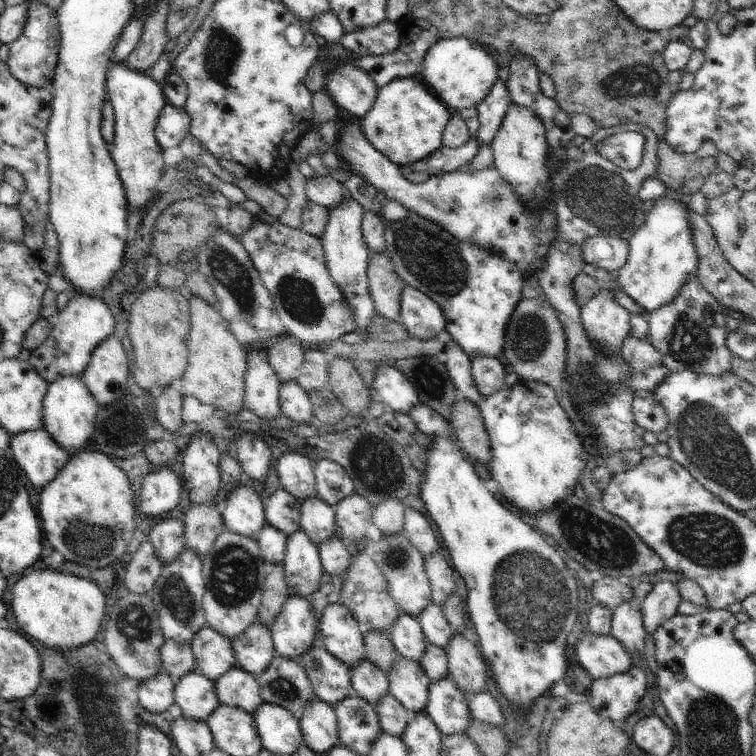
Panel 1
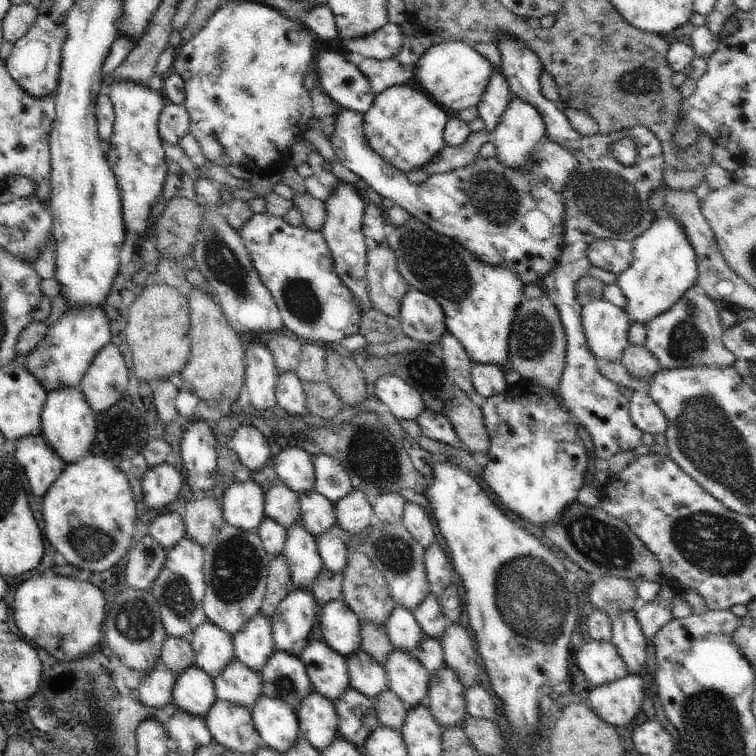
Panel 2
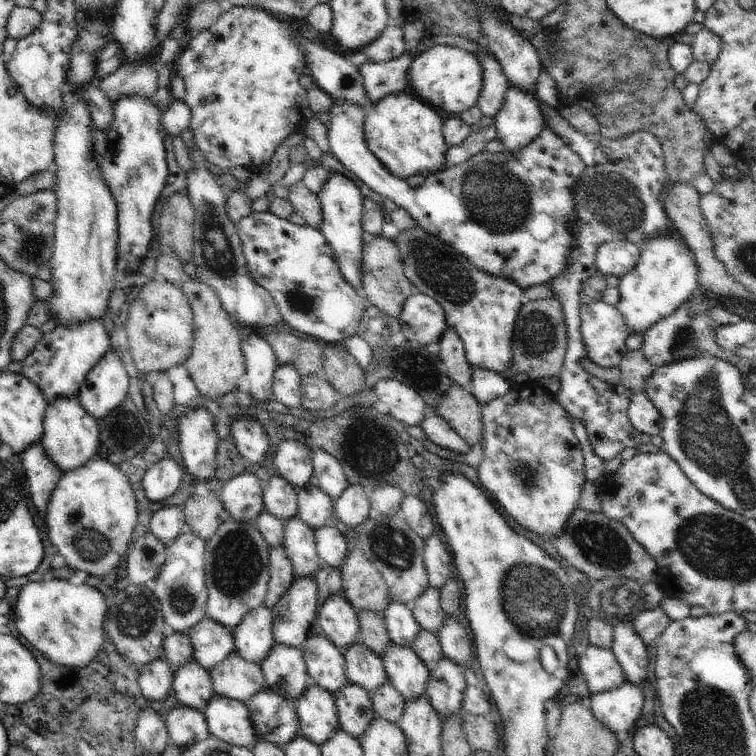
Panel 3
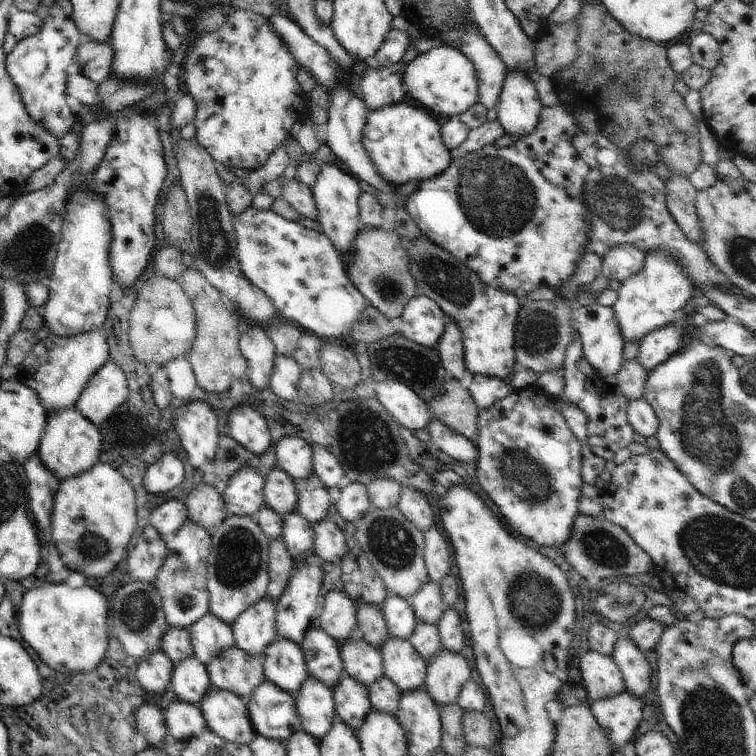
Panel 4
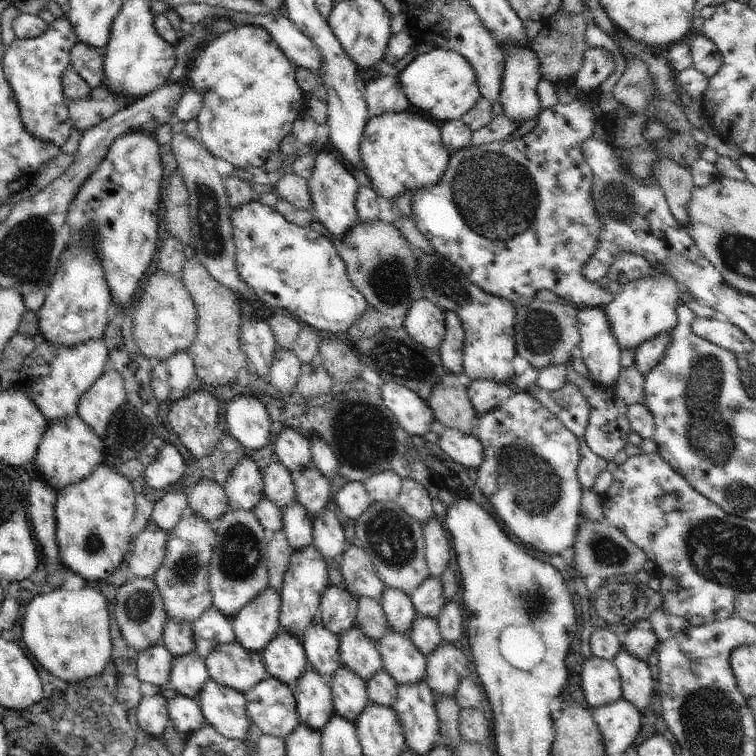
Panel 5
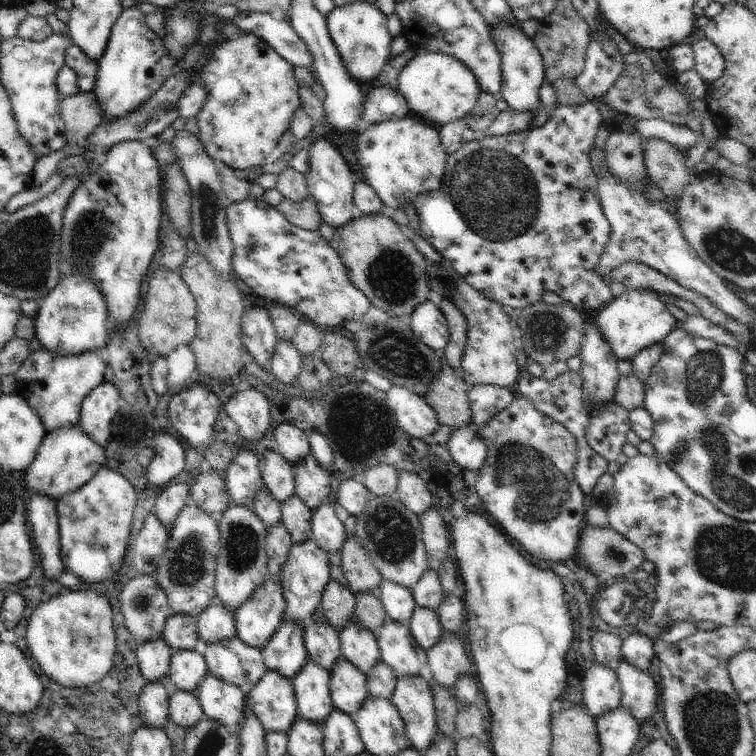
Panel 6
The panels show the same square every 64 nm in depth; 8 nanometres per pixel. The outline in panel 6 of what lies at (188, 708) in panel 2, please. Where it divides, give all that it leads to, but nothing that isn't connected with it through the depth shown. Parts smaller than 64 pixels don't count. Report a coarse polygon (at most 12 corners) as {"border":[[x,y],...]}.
{"border":[[196,650],[176,651],[167,681],[195,692],[208,674]]}

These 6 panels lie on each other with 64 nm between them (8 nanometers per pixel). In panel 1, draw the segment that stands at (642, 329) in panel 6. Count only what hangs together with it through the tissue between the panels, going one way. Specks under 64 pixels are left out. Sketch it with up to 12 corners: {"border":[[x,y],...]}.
{"border":[[662,196],[616,282],[646,318],[696,271],[687,197]]}

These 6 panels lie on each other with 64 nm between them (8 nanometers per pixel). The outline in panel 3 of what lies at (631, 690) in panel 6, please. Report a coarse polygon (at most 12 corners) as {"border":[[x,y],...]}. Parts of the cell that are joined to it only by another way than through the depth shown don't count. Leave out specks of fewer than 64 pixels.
{"border":[[633,622],[613,628],[611,647],[626,679],[642,688],[648,648]]}

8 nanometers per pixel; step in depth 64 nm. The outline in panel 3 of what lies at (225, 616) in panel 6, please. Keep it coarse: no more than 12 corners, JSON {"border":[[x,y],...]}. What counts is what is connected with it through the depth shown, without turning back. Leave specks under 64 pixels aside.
{"border":[[205,617],[186,632],[206,671],[235,652],[232,630]]}

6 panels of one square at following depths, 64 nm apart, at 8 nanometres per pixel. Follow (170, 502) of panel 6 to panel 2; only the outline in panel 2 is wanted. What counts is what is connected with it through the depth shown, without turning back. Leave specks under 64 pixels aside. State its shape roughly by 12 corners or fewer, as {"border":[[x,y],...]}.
{"border":[[181,510],[162,513],[149,529],[166,553],[185,538]]}

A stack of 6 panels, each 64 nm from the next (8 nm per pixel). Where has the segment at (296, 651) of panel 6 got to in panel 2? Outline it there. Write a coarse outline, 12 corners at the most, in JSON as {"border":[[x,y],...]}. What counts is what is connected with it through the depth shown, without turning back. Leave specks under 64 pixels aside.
{"border":[[275,651],[262,694],[298,716],[314,692],[299,656]]}

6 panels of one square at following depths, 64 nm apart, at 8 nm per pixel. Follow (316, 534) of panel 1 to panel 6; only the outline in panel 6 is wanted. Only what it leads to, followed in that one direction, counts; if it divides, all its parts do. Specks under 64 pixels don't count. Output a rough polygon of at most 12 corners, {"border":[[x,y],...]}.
{"border":[[311,454],[293,466],[295,493],[314,510],[330,494],[332,474]]}

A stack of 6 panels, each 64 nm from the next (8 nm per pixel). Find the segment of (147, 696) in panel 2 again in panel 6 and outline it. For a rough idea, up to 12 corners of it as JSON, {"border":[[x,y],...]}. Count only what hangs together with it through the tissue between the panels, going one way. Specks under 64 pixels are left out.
{"border":[[161,636],[139,645],[140,675],[166,682],[173,649]]}

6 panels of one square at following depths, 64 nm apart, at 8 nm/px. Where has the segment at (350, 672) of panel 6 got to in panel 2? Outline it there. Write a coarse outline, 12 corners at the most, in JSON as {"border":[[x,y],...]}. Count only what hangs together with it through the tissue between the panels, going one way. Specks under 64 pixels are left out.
{"border":[[348,688],[334,704],[338,736],[362,748],[380,726],[376,701]]}

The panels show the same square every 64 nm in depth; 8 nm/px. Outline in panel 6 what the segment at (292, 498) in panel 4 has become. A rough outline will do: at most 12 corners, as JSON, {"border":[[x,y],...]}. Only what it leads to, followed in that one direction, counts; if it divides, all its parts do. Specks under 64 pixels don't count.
{"border":[[274,448],[261,470],[264,487],[280,504],[295,493],[295,471]]}

